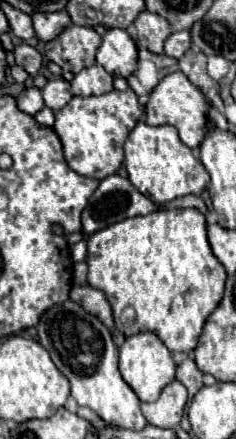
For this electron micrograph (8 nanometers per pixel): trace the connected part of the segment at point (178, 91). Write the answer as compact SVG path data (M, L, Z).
M172 72L168 76L164 76L158 86L148 94L148 102L146 102L146 124L150 126L160 126L160 124L172 124L178 128L180 140L190 146L190 148L198 148L204 132L206 132L206 122L208 122L208 104L204 94L194 86L188 84L188 78L182 72Z

